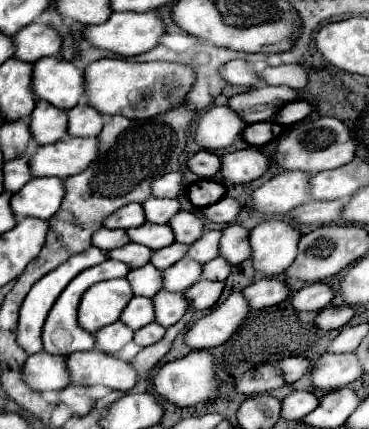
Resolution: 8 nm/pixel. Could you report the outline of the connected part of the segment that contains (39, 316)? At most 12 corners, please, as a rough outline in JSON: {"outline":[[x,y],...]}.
{"outline":[[97,247],[69,257],[31,287],[17,343],[43,351],[43,323],[59,293],[81,271],[103,263]]}

